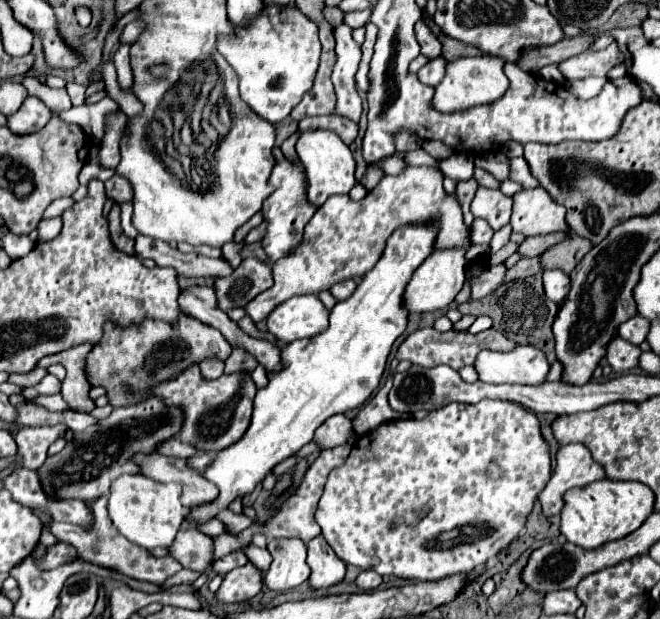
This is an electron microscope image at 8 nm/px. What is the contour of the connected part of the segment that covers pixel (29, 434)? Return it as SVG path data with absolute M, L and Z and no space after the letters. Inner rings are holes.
M64 425L56 427L22 427L14 439L18 443L18 453L22 455L22 465L26 469L38 469L46 461L48 447L66 431Z

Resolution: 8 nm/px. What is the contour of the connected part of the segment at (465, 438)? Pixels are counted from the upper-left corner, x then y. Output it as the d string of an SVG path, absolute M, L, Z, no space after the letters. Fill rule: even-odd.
M480 401L476 405L450 403L450 405L444 405L442 409L428 413L424 419L386 421L374 431L358 437L346 463L336 467L328 475L324 493L318 501L316 523L322 527L322 535L326 537L328 545L344 563L356 565L360 569L374 569L380 575L396 575L402 579L418 579L418 581L436 581L436 579L444 579L446 575L468 573L476 567L480 569L486 565L486 561L490 561L502 549L506 549L524 529L526 519L532 511L532 505L536 497L542 493L542 489L546 487L546 483L550 481L550 477L552 477L550 451L548 451L548 443L542 439L540 421L534 413L510 401Z

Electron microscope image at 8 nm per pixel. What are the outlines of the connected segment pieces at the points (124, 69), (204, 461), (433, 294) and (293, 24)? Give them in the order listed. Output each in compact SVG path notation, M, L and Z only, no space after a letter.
M122 45L114 55L114 65L118 73L118 85L122 91L130 91L130 45Z
M202 453L202 455L196 455L196 457L188 459L188 465L190 465L192 469L198 469L198 471L202 473L212 461L214 461L214 453Z
M436 249L414 273L410 285L406 287L406 309L410 313L426 313L426 311L436 311L450 307L464 287L466 281L466 259L464 259L466 249Z
M284 5L264 7L248 29L236 27L234 37L222 37L222 41L218 41L218 51L226 57L240 79L240 97L254 113L270 123L278 123L288 117L302 101L302 95L314 83L320 49L318 27L298 9Z

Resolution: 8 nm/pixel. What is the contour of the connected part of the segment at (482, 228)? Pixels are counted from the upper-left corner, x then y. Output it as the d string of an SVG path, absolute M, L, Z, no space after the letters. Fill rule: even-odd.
M474 219L474 223L472 223L472 235L470 235L472 243L490 243L492 235L494 235L494 231L488 225L488 221Z

